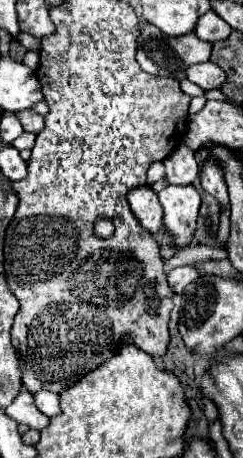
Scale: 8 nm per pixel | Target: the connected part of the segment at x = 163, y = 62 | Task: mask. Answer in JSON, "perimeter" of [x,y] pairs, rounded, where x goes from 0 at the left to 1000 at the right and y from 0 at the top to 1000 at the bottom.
{"perimeter":[[[584,48],[584,74],[568,79],[568,118],[560,131],[601,162],[724,170],[749,179],[765,170],[765,148],[840,131],[864,131],[864,96],[815,87],[807,74],[757,74],[741,83],[683,83],[642,57]]]}

